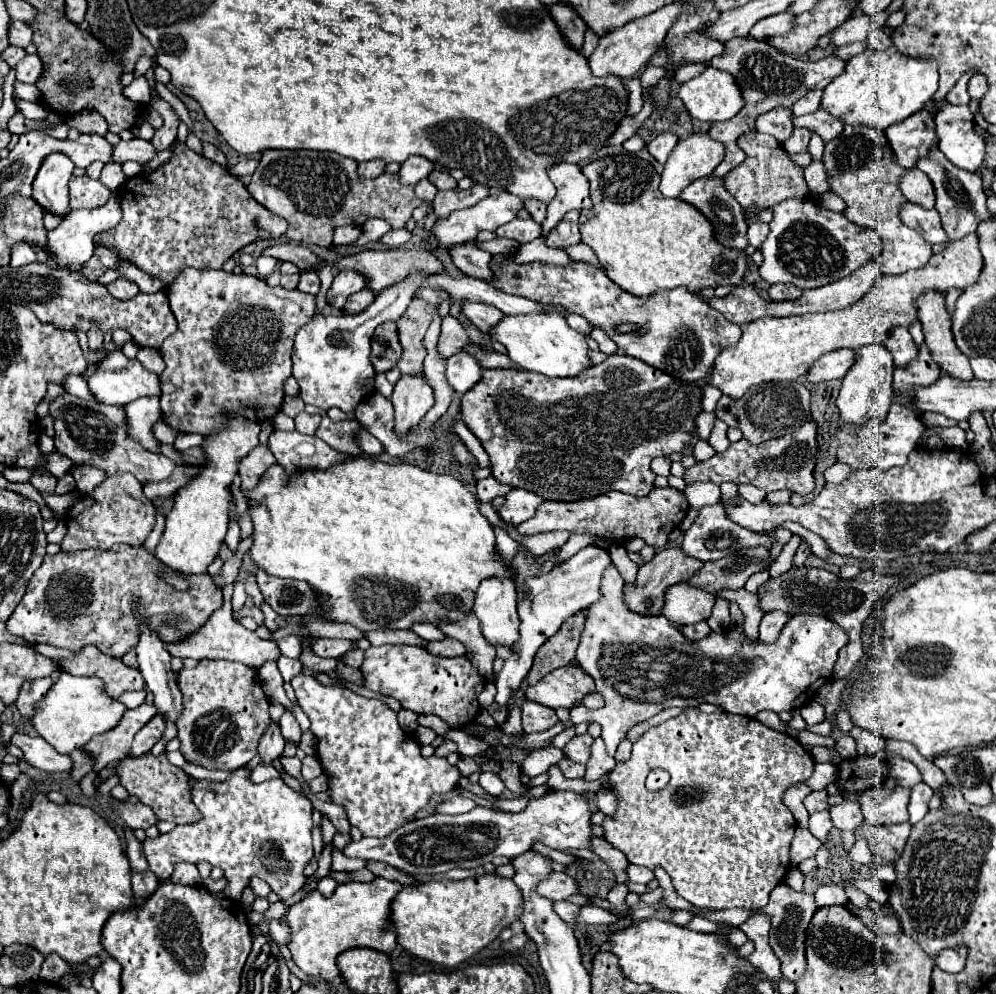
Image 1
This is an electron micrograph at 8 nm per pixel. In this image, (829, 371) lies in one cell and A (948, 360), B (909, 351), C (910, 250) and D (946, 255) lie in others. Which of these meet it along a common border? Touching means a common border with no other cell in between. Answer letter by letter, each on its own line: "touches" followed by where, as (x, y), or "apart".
A: apart
B: apart
C: apart
D: touches (825, 354)

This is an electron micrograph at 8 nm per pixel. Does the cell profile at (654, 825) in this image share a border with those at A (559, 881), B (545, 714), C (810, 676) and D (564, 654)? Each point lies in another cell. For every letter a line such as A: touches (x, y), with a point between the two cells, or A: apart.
A: apart
B: apart
C: touches (738, 714)
D: apart

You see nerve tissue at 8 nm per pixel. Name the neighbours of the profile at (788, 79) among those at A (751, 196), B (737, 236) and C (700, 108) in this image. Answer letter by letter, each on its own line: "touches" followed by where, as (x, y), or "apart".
A: touches (741, 149)
B: touches (716, 176)
C: touches (737, 87)

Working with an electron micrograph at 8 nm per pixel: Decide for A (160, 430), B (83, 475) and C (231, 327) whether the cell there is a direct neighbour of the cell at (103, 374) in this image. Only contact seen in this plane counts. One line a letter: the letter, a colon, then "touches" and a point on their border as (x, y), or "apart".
A: apart
B: apart
C: touches (160, 385)

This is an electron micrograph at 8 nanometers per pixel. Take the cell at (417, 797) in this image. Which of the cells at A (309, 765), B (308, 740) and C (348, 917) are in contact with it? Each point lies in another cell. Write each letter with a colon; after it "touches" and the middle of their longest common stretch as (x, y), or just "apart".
A: touches (320, 763)
B: touches (315, 739)
C: apart

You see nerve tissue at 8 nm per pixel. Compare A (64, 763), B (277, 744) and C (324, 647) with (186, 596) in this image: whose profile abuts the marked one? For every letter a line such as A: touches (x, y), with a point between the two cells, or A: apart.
A: apart
B: apart
C: apart

